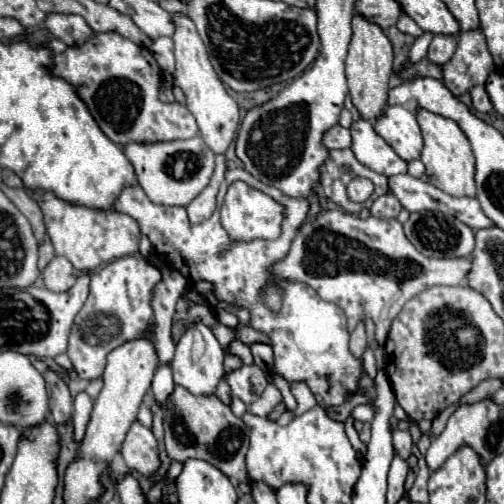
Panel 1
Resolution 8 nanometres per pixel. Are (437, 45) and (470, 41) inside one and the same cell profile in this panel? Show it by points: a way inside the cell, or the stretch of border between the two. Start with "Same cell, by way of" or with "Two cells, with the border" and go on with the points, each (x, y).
Two cells, with the border (442, 67), (444, 64), (447, 64), (452, 59), (452, 56), (454, 55), (454, 52), (456, 51), (458, 45), (457, 37)

